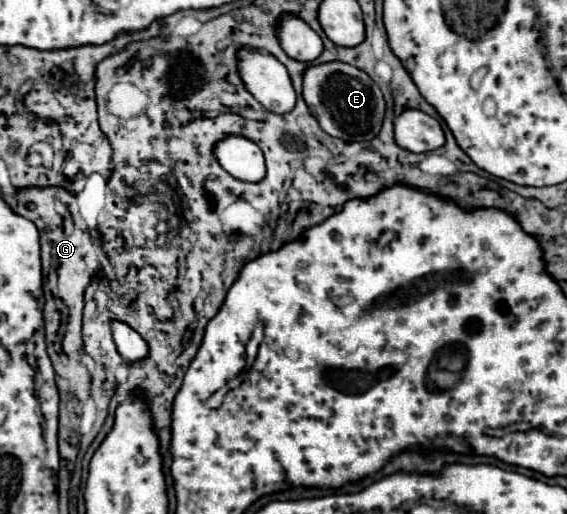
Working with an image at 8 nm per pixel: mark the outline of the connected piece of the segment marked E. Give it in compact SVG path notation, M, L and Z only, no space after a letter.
M333 61L311 65L303 77L303 97L321 129L343 141L371 141L379 135L385 117L385 99L377 83L361 69Z

